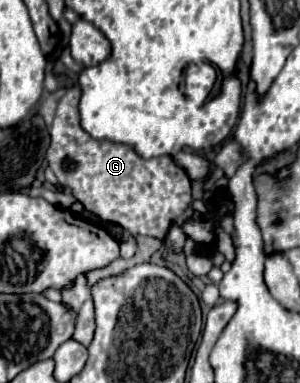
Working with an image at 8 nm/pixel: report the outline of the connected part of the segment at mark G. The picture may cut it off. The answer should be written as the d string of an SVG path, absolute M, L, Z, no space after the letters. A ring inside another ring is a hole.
M71 87L71 89L67 89L67 93L59 101L59 107L57 107L57 113L55 113L55 121L53 121L51 131L49 131L51 145L49 145L49 151L45 155L49 167L57 175L59 183L63 187L69 187L73 191L73 195L85 205L85 209L93 211L103 221L117 223L123 229L127 229L129 233L133 233L133 235L151 235L151 237L165 239L167 229L173 223L177 223L193 203L191 181L189 181L187 173L181 167L177 167L175 161L169 155L145 161L127 145L115 145L111 141L97 141L97 139L89 137L79 125L79 109L77 109L79 97L81 97L81 91L77 87ZM63 159L73 159L79 167L75 171L65 171L63 165L61 165Z

